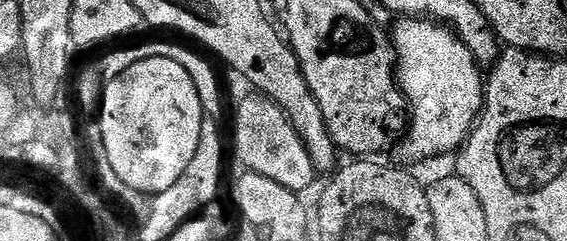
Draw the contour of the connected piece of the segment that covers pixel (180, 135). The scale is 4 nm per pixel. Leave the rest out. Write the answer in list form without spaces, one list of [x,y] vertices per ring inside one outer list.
[[[153,58],[141,60],[126,68],[119,76],[107,83],[99,103],[97,121],[117,180],[129,184],[136,194],[160,194],[165,188],[173,188],[177,180],[189,168],[189,160],[201,144],[201,124],[205,104],[200,99],[193,78],[177,60]]]

